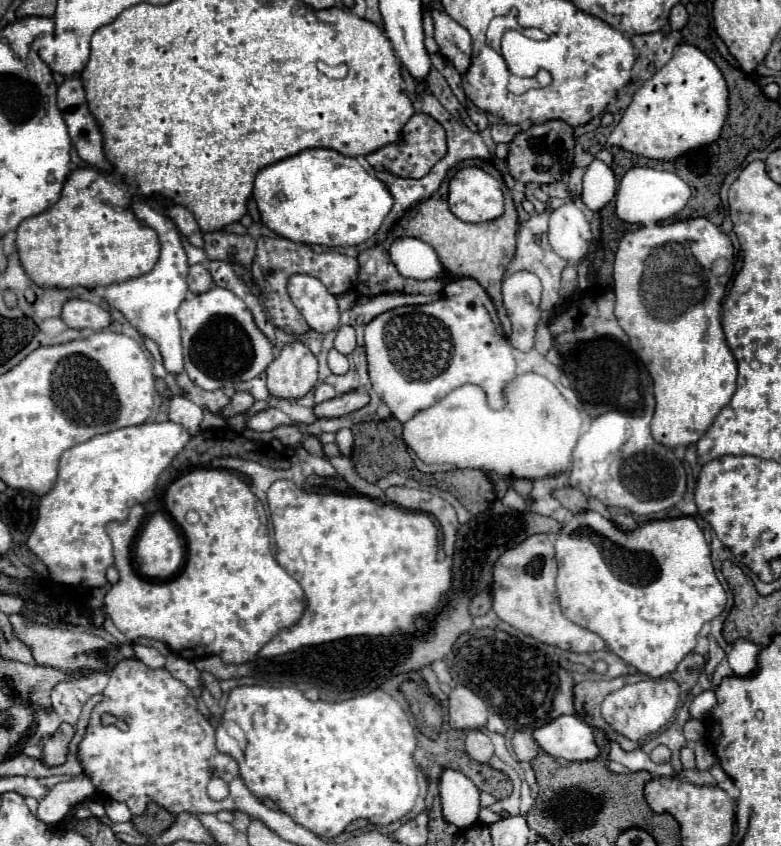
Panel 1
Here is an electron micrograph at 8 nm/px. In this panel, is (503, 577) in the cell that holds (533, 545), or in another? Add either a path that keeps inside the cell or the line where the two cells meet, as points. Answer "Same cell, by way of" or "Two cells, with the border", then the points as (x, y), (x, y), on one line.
Same cell, by way of (515, 560)

